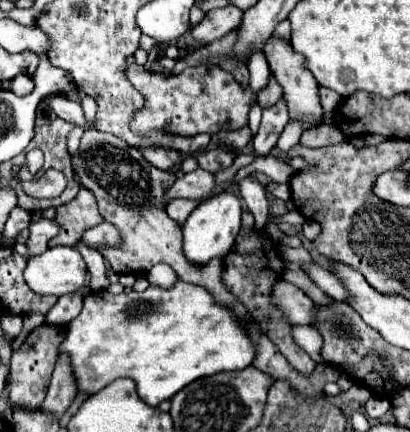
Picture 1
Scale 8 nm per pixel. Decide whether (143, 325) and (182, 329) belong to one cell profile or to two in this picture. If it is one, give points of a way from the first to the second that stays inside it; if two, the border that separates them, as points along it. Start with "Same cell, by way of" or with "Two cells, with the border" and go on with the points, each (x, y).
Same cell, by way of (150, 339), (170, 336)

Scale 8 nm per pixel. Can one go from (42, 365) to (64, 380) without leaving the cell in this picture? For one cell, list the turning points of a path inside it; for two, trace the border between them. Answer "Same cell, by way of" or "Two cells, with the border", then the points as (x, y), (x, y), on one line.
Two cells, with the border (41, 408), (42, 403), (46, 398), (48, 385), (50, 384), (57, 360), (59, 359), (60, 355)

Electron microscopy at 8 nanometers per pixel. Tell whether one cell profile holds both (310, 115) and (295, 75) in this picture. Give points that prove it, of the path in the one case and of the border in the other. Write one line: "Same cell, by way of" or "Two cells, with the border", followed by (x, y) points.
Same cell, by way of (293, 88)

